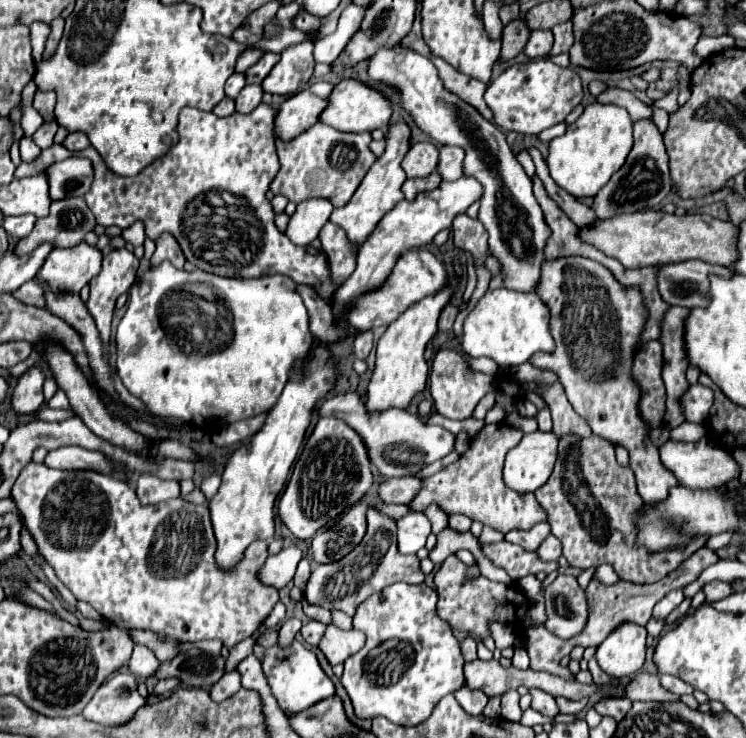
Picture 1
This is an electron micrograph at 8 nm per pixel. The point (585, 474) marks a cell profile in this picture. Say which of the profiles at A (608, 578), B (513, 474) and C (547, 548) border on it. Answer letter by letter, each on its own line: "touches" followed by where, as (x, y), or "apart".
A: touches (611, 567)
B: touches (553, 466)
C: touches (559, 541)

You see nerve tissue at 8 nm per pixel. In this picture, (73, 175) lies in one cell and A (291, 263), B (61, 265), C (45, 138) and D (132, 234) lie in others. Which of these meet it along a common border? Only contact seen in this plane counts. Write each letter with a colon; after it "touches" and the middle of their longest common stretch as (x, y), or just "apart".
A: touches (78, 156)
B: apart
C: apart
D: apart

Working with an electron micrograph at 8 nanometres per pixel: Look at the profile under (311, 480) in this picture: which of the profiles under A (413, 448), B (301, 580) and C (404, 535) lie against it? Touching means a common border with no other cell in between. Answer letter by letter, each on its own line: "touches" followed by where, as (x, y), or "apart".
A: touches (358, 432)
B: apart
C: apart

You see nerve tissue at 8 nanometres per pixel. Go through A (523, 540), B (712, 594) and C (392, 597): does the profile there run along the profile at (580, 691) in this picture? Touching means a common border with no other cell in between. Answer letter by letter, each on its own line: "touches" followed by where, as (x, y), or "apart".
A: apart
B: apart
C: touches (463, 674)

